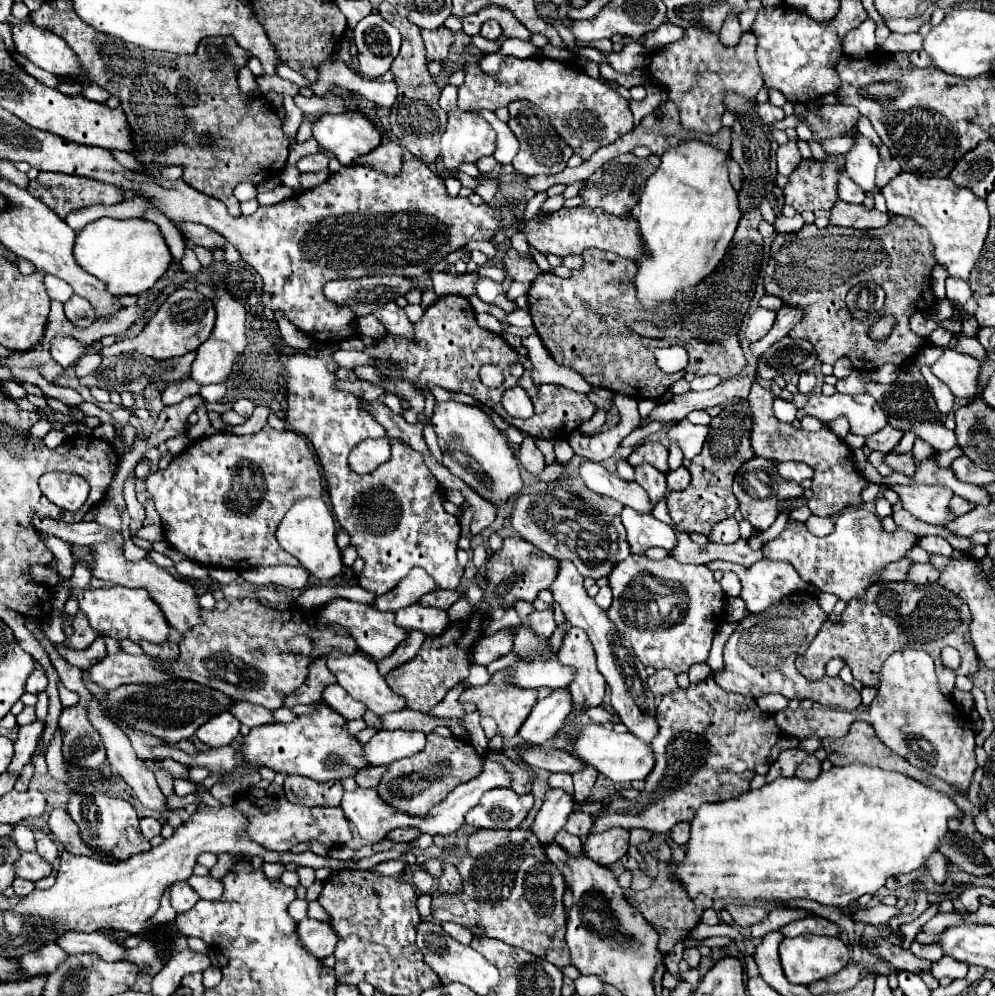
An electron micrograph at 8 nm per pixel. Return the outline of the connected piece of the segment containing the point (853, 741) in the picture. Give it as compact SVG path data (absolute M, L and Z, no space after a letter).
M855 721L855 723L849 727L849 733L847 733L845 737L841 737L841 739L831 739L831 737L823 739L823 747L825 747L825 751L827 751L827 759L829 759L833 765L849 765L851 761L863 761L863 763L867 763L867 765L875 765L875 767L881 767L881 769L887 769L887 771L909 773L909 777L915 777L917 781L921 781L921 783L925 783L925 785L929 785L929 787L933 787L933 789L939 789L939 791L945 791L945 793L949 793L951 797L955 797L955 801L961 805L961 809L963 809L965 815L977 815L977 813L979 813L979 809L977 809L967 797L953 795L951 787L947 787L945 781L937 779L935 775L927 775L927 771L909 765L909 761L903 761L903 757L899 757L897 753L893 753L891 749L887 749L887 747L875 737L875 731L871 729L871 725L869 725L867 721Z

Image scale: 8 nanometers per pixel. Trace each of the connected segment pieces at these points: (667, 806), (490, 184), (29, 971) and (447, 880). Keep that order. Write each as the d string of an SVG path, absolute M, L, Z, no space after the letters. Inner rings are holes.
M709 677L701 683L691 683L687 689L677 687L675 691L663 695L659 707L657 707L657 723L659 723L659 735L653 741L653 753L655 753L655 767L645 779L645 791L639 795L637 801L607 801L605 807L597 813L595 829L593 833L607 831L613 827L623 829L649 829L653 833L667 833L673 825L681 821L691 821L695 817L695 811L703 803L719 803L727 799L737 799L743 793L749 791L749 781L753 779L755 765L763 765L769 759L771 747L781 739L781 729L775 723L775 717L771 713L765 713L753 705L741 705L745 699L737 693L727 693L715 681Z
M485 179L485 181L481 181L481 185L477 187L477 195L483 199L485 205L493 205L495 191L497 191L497 179Z
M45 945L33 953L27 953L19 959L21 979L29 979L35 975L49 975L59 969L63 961L67 961L67 953L59 945Z
M443 861L443 873L439 877L439 889L455 891L455 889L459 889L459 879L461 877L459 877L459 871L455 869L455 865Z

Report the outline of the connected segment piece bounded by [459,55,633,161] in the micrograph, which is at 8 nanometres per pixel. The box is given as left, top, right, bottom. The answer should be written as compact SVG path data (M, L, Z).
M467 55L463 69L465 83L459 87L459 109L471 111L483 107L493 111L497 107L507 107L513 99L529 99L547 113L555 131L583 161L587 161L597 149L633 131L633 113L629 103L615 89L609 89L605 83L591 79L567 63L547 57L507 57L499 73L487 75L479 69L477 59Z

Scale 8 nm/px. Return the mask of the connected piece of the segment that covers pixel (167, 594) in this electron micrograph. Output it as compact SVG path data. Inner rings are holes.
M109 539L109 541L97 543L97 545L89 545L89 547L71 545L71 553L73 553L73 557L77 561L87 563L91 575L97 577L97 579L101 579L101 581L107 581L107 583L113 583L113 585L123 585L123 587L143 587L143 589L147 589L149 595L151 595L151 599L159 605L159 609L167 617L167 623L171 627L175 627L177 631L185 633L193 625L199 625L201 623L201 619L199 619L197 593L195 593L195 589L187 581L173 577L171 573L163 571L161 567L153 565L147 559L127 561L125 555L123 555L123 547L117 545L115 541Z

